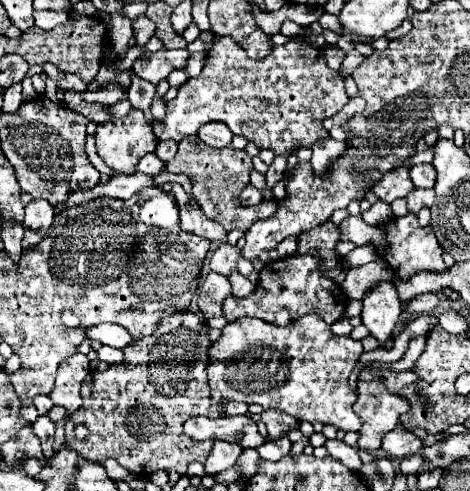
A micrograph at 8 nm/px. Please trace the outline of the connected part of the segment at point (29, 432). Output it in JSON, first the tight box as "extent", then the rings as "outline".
{"extent":[1,425,43,465],"outline":[[[31,425],[23,427],[13,439],[1,445],[1,455],[5,465],[21,465],[27,457],[39,457],[43,459],[39,439],[35,437]]]}

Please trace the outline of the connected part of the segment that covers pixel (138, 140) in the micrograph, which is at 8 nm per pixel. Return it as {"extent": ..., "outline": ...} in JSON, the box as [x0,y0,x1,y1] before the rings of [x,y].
{"extent":[97,109,157,175],"outline":[[[133,109],[133,121],[109,121],[97,125],[97,155],[117,173],[131,175],[139,157],[155,151],[157,139],[141,111]]]}

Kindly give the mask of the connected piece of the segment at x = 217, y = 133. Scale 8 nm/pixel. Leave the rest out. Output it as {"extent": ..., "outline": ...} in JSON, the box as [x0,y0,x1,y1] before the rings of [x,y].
{"extent":[197,121,233,147],"outline":[[[221,121],[205,123],[199,129],[197,135],[201,137],[201,141],[205,141],[211,147],[225,147],[225,145],[231,143],[231,137],[233,137],[233,133],[229,131],[229,127],[225,123],[221,123]]]}

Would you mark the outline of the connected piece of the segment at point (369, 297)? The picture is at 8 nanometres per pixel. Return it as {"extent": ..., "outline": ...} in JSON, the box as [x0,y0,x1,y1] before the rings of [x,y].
{"extent":[361,281,403,349],"outline":[[[389,281],[377,283],[363,297],[361,321],[383,349],[387,349],[385,347],[387,341],[393,339],[401,311],[403,311],[403,305],[397,297],[393,283]]]}

